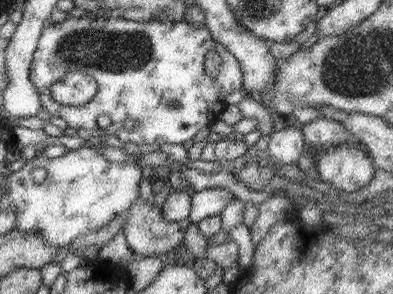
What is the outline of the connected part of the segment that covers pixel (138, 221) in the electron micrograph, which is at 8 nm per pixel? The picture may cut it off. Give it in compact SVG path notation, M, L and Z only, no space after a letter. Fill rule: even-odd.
M140 196L124 214L123 228L128 246L132 254L138 257L165 256L182 246L181 243L170 243L167 239L180 241L184 239L186 229L190 226L189 219L184 227L176 227L178 233L170 233L168 221L158 207L153 205L152 197L144 201Z

